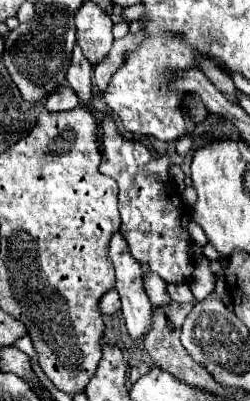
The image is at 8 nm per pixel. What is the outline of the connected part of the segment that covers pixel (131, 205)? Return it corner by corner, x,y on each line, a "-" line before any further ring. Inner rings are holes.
105,115
101,121
101,145
103,145
103,161
99,165
99,171
103,175
109,175
117,181
119,185
119,211
121,211
121,235
125,237
125,241
129,243
129,251
131,255
139,261
149,265
149,269
153,273
157,273
159,277
163,277
165,283
187,283
191,279
193,273
193,257
189,253
191,249
191,237
187,233
187,225
191,221
191,211
187,207
187,203
183,201
183,197
177,193
177,189
171,185
169,179
169,161
163,159
155,159
149,149
139,143
137,139
129,139
125,135
121,135
115,127
115,121
111,115

